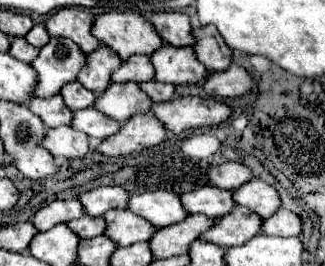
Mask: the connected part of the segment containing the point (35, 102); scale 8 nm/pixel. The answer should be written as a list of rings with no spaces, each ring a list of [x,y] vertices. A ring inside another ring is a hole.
[[[54,95],[50,99],[32,99],[28,109],[42,119],[46,127],[60,127],[70,125],[72,111],[62,103],[60,95]]]

